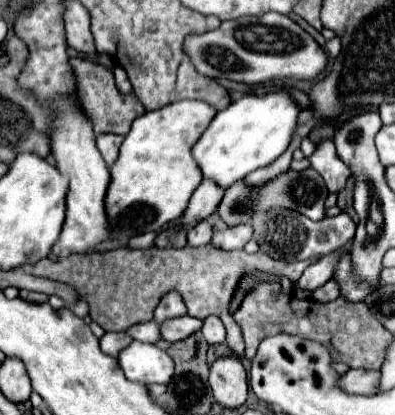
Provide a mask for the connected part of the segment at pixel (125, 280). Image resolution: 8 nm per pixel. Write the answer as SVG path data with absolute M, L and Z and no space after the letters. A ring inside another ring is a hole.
M151 247L151 249L113 249L107 253L95 253L89 257L79 257L79 255L69 255L63 257L59 261L51 261L51 259L41 259L33 265L23 265L23 269L27 273L33 273L37 277L49 277L49 279L57 279L63 283L73 285L79 293L81 299L89 301L89 317L99 323L105 331L125 331L127 327L135 325L135 323L143 323L153 319L153 311L161 299L163 293L177 289L183 299L185 305L189 309L189 315L197 317L197 319L205 319L207 315L217 315L225 329L227 329L227 345L231 347L231 351L239 357L245 355L245 343L243 343L243 335L241 335L241 327L235 323L235 319L229 313L229 301L233 297L233 291L237 287L237 281L241 279L241 275L245 271L267 271L273 275L285 275L291 281L297 281L303 273L305 267L309 267L315 259L307 259L307 261L297 261L297 263L281 263L281 261L273 261L269 255L265 253L245 253L245 251L223 251L223 249L211 249L211 247L185 247L185 249L159 249L159 247Z

